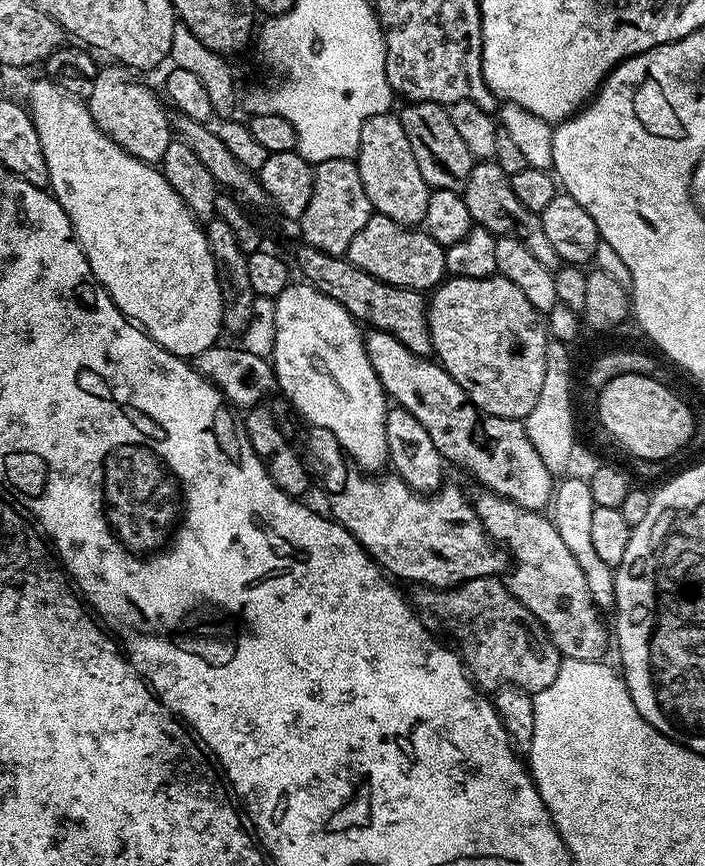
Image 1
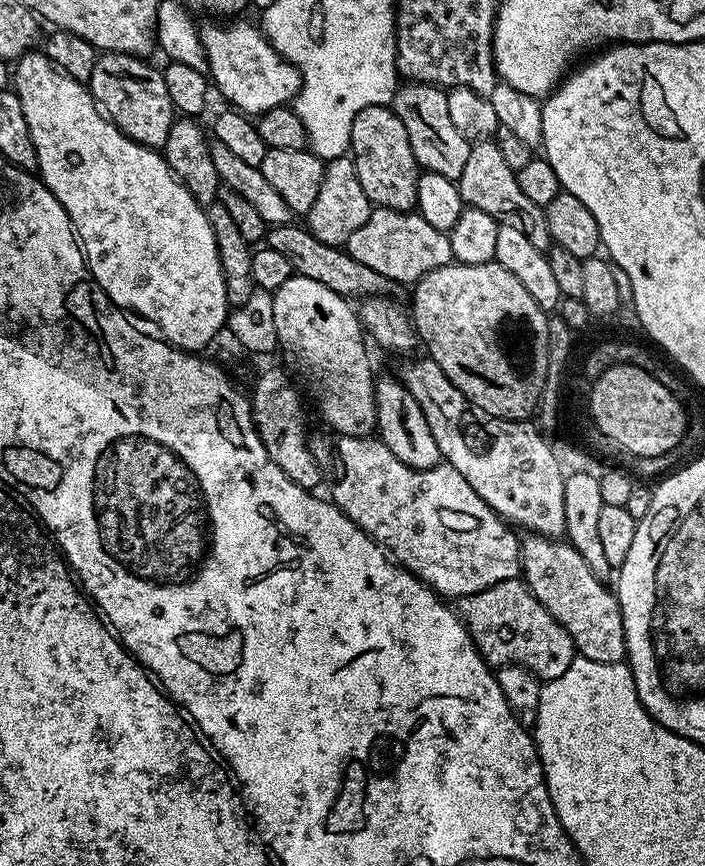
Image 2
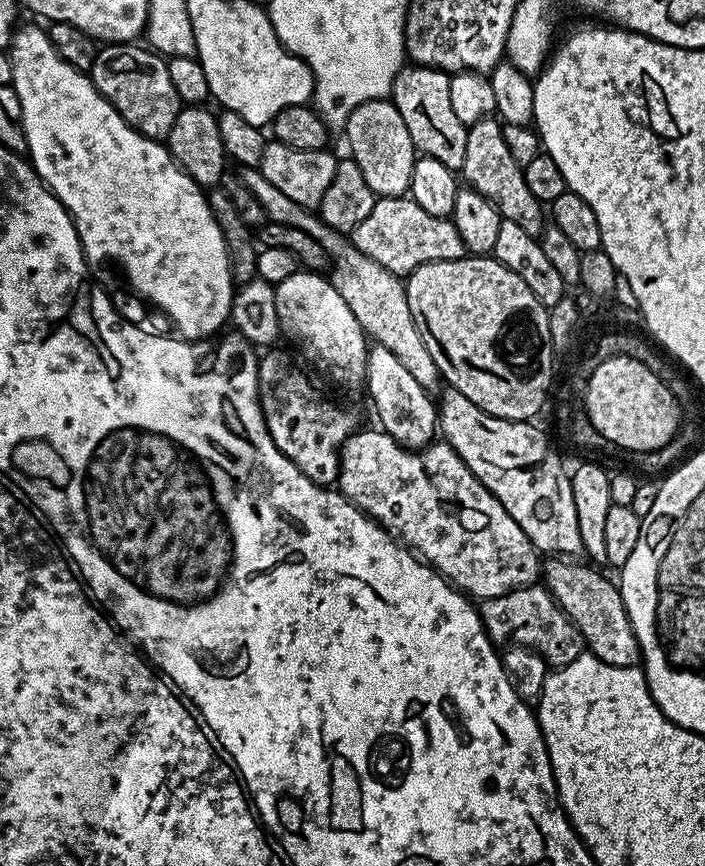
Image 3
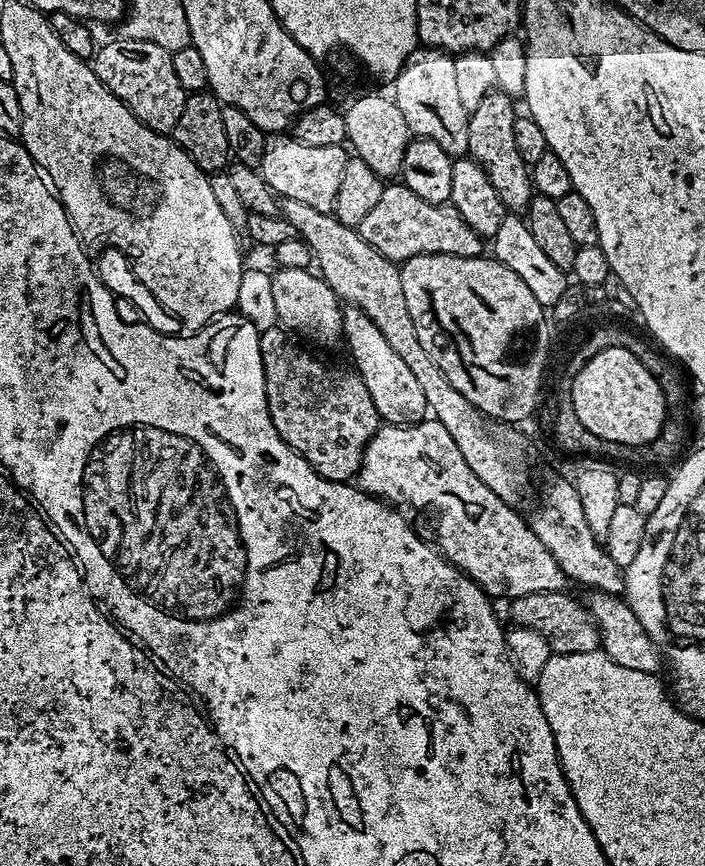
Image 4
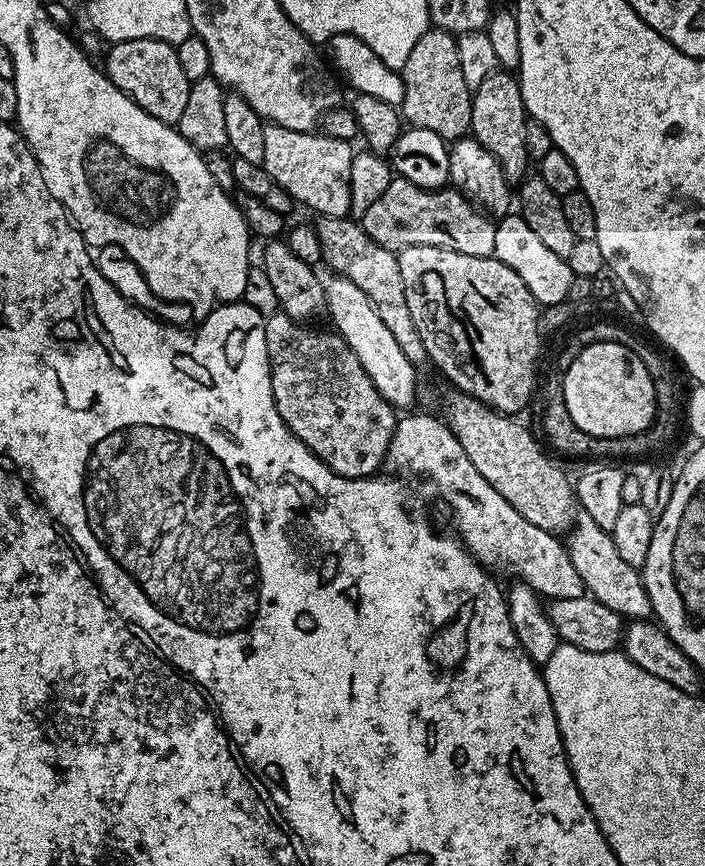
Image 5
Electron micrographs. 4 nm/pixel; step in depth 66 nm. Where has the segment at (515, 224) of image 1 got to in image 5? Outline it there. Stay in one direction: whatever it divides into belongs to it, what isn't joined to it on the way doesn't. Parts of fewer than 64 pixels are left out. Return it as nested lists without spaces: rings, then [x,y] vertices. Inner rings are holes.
[[[497,70],[482,78],[482,82],[472,94],[472,126],[471,139],[479,141],[486,150],[496,155],[505,169],[520,168],[524,164],[524,156],[529,155],[524,144],[524,99],[520,89],[520,81],[511,71]]]

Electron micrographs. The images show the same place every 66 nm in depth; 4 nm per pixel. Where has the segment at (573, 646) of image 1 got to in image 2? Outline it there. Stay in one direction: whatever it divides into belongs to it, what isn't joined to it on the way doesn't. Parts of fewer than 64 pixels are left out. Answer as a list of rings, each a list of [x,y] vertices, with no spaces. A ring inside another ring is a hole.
[[[528,534],[522,540],[522,579],[570,634],[577,653],[590,662],[621,663],[627,657],[626,634],[615,591],[586,566],[586,558],[560,538]]]

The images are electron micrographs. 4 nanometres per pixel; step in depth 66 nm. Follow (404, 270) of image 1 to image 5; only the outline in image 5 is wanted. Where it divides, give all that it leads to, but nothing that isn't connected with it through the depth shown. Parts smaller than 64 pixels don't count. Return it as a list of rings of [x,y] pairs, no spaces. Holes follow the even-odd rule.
[[[393,178],[358,223],[378,246],[395,253],[410,246],[438,246],[471,256],[492,256],[494,250],[496,224],[463,192],[448,186],[439,190],[419,188],[409,180]]]

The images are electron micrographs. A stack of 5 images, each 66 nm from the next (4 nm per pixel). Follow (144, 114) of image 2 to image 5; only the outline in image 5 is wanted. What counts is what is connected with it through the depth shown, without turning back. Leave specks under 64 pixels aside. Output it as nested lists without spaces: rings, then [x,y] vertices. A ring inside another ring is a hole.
[[[138,38],[115,41],[109,48],[112,49],[102,63],[109,82],[142,106],[146,114],[158,118],[163,124],[179,125],[182,110],[186,110],[186,98],[190,98],[192,81],[183,73],[175,47],[164,40]]]

